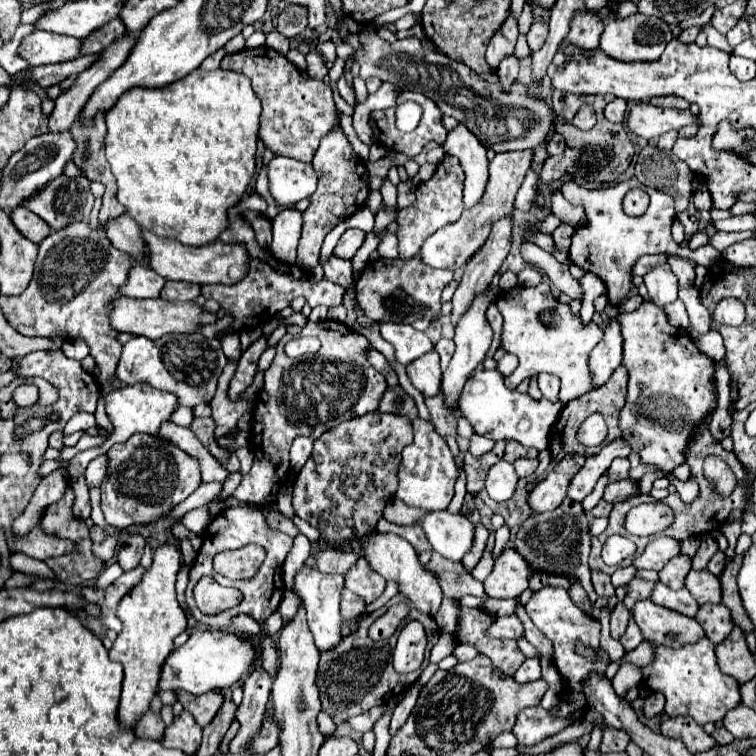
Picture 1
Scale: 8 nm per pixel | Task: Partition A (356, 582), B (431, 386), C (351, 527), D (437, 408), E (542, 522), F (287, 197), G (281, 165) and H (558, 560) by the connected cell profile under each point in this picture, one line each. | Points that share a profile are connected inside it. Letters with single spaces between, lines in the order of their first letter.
A
B
C
D
E H
F G

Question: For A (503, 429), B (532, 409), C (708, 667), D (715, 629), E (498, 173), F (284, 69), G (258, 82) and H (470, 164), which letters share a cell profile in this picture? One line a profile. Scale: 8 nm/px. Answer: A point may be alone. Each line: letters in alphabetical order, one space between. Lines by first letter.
A B
C
D
E
F G
H

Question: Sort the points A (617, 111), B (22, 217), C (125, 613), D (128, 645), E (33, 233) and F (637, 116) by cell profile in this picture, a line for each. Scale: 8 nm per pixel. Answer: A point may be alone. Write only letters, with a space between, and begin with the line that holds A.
A
B E
C D
F

